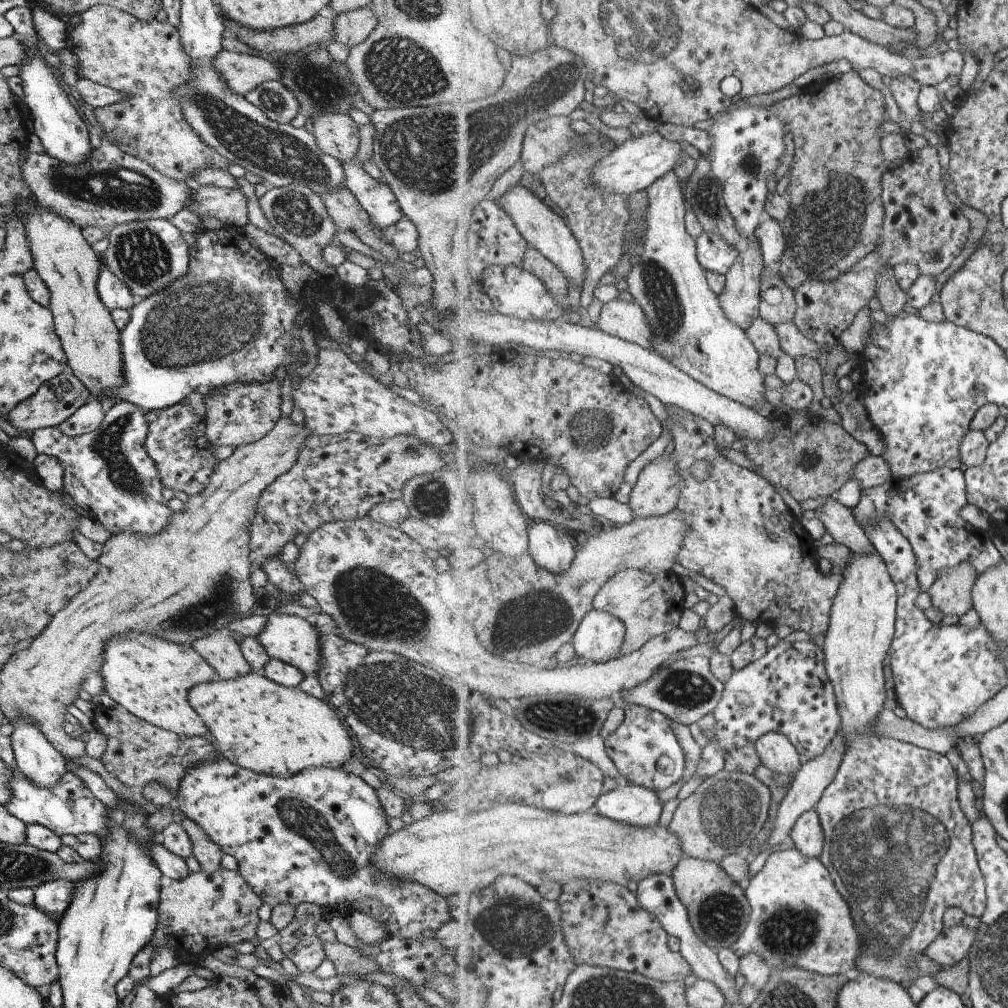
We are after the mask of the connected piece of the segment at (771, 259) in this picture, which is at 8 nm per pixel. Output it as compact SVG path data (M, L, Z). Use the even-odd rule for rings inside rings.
M765 216L759 228L756 230L765 266L777 264L785 254L785 237L781 230L781 222L771 216Z

